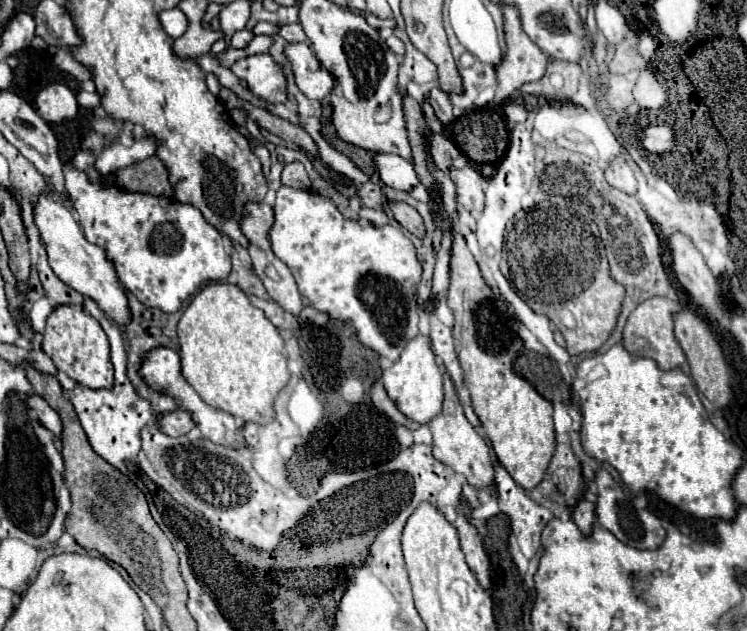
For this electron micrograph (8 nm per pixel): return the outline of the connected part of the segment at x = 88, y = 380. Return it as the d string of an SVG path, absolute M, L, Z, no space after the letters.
M58 306L46 324L44 352L54 360L60 372L66 372L74 382L92 390L114 386L114 366L110 362L110 344L96 318L86 314L82 306Z

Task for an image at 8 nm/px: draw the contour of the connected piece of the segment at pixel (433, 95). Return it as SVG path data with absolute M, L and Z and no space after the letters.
M436 86L430 90L430 104L434 108L434 114L436 118L444 124L444 126L450 126L454 122L454 114L452 114L452 104L450 104L450 98Z

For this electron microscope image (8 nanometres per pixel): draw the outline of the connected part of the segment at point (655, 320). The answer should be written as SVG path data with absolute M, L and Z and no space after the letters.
M656 296L656 298L648 298L646 302L642 302L630 316L624 328L624 346L628 346L630 354L636 356L646 356L646 358L654 358L658 362L658 366L662 370L672 370L678 368L686 362L686 356L674 336L674 314L680 312L680 302L678 300L670 300L666 296Z

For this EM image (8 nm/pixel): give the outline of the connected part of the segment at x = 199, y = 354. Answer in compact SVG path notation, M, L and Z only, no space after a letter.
M212 282L198 292L178 322L178 340L182 376L198 392L198 396L208 402L208 406L224 410L232 416L240 416L246 422L268 424L274 420L274 400L290 380L284 340L278 334L278 328L264 316L262 310L250 304L248 296L238 290L238 286Z

